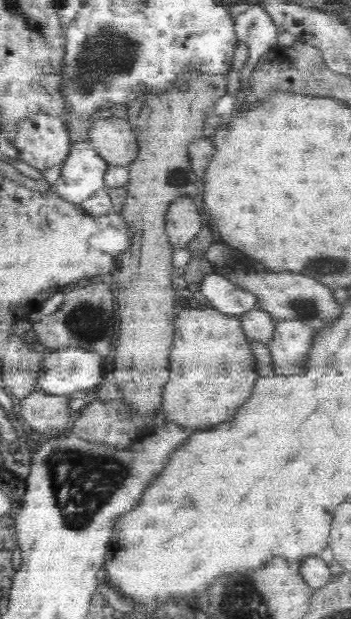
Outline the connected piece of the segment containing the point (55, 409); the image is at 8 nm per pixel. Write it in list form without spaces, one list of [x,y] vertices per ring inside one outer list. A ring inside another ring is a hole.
[[[35,390],[16,401],[16,414],[31,428],[34,441],[68,432],[74,416],[65,395],[53,396]]]

